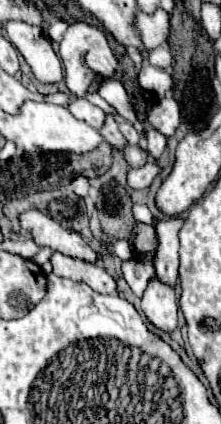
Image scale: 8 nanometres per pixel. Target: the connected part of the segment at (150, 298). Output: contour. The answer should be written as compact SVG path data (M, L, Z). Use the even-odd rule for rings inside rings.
M153 279L143 295L141 309L151 325L159 331L173 333L179 325L177 321L177 297L175 289L163 285L159 279Z

